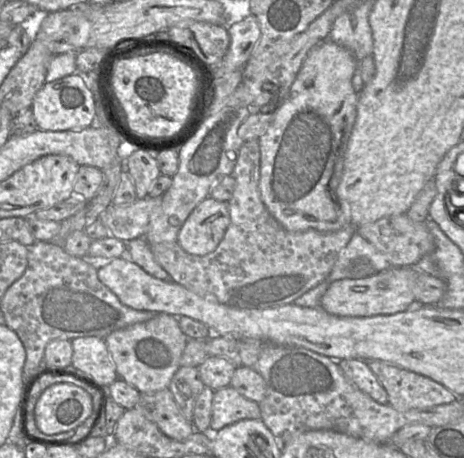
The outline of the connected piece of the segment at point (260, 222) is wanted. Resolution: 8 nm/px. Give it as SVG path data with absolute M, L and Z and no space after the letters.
M259 139L246 141L238 152L232 173L235 189L227 203L230 224L215 251L204 256L197 256L187 253L178 241L150 244L155 260L169 273L173 281L202 297L240 309L262 310L293 303L330 275L340 252L355 233L352 225L332 232L319 232L313 229L291 232L283 228L270 214L261 199L260 156Z

